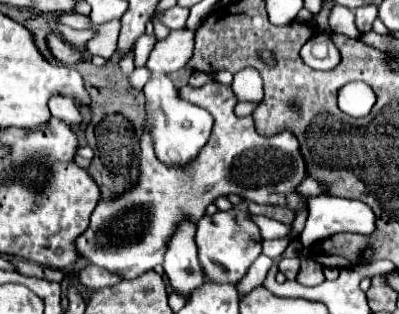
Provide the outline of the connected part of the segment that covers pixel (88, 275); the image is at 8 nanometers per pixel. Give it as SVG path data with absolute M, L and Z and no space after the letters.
M86 265L80 269L80 281L90 287L90 289L98 289L98 287L108 287L108 285L116 285L122 281L120 275L110 273L108 269L100 269L94 265Z

